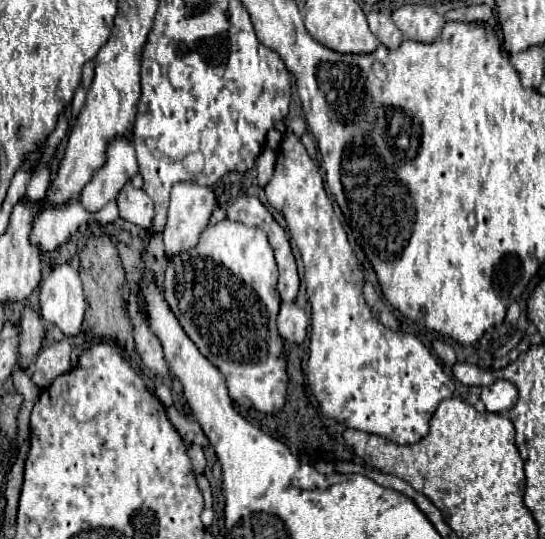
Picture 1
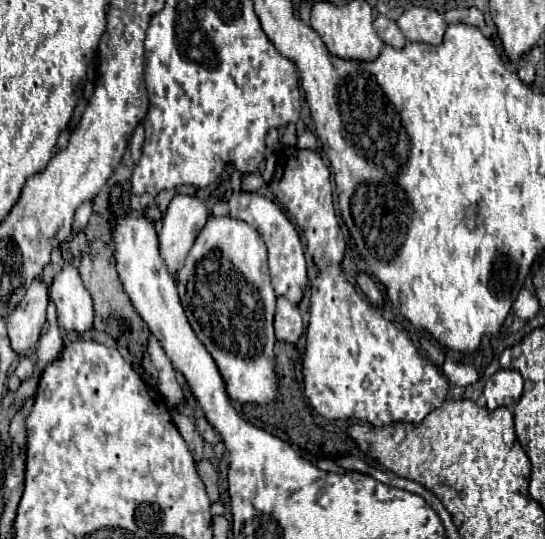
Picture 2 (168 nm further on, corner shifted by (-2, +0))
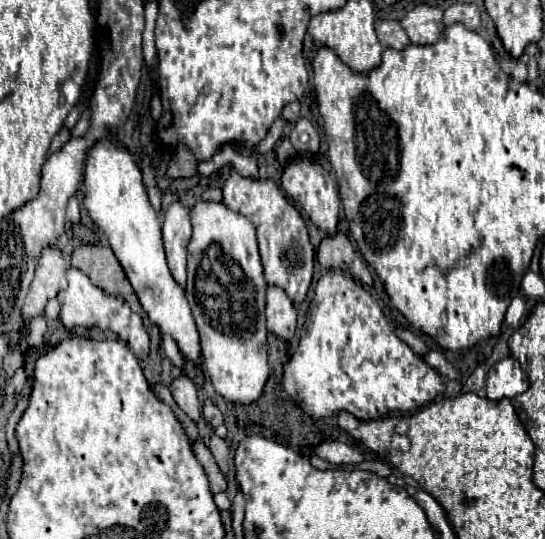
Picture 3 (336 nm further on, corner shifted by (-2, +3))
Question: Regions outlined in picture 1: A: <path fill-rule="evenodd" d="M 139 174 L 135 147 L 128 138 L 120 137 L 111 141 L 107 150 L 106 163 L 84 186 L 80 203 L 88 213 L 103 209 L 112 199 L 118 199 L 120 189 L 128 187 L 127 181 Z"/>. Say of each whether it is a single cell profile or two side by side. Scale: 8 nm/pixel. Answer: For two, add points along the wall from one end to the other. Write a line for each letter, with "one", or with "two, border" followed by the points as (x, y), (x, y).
A: one

